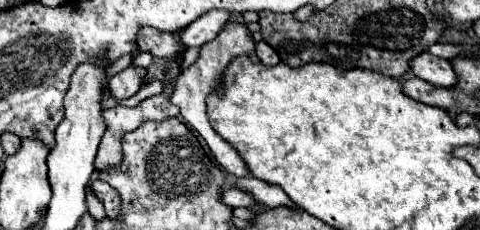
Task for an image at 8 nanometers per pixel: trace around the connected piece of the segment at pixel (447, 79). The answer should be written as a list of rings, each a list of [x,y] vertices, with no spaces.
[[[430,52],[418,54],[418,58],[410,60],[410,70],[414,76],[434,84],[434,86],[454,86],[456,84],[456,72],[452,70],[450,62],[444,58],[434,58]]]

